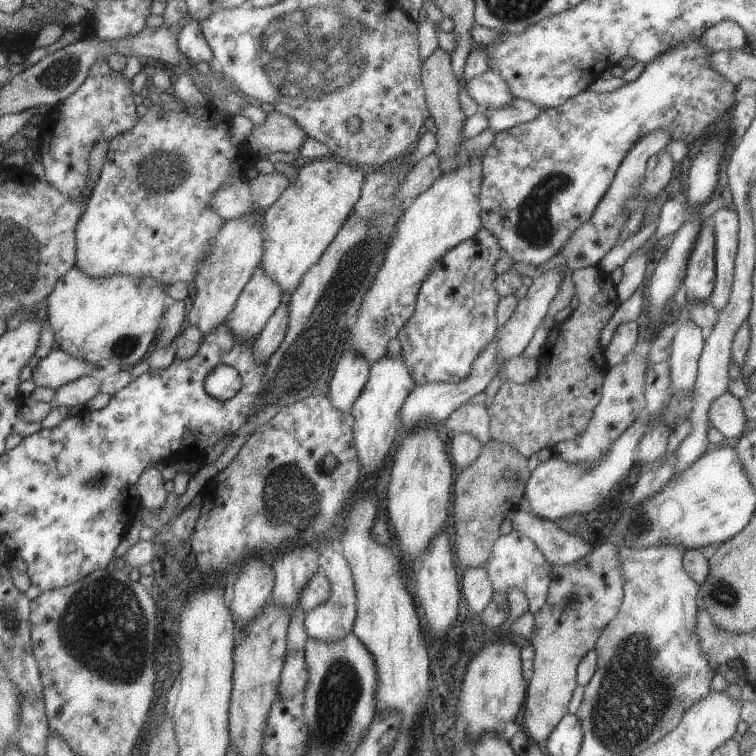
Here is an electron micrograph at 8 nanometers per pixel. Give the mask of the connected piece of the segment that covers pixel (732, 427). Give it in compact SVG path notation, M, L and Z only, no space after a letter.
M725 392L709 406L709 422L724 436L726 443L738 439L745 431L745 416L739 399Z

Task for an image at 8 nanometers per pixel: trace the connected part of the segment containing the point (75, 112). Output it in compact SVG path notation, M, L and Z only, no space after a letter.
M97 58L89 66L85 80L65 100L49 107L37 126L34 151L43 166L45 182L61 196L83 200L85 207L90 197L83 196L88 188L89 152L95 143L107 141L109 144L110 138L133 128L137 122L137 101L126 70L122 74L113 72L105 58Z

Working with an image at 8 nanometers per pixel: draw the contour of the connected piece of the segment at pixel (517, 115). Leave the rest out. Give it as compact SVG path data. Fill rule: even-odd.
M512 98L505 106L482 109L482 113L487 118L487 129L498 133L509 130L516 124L529 122L533 118L537 118L541 110L542 108L527 102L527 100Z

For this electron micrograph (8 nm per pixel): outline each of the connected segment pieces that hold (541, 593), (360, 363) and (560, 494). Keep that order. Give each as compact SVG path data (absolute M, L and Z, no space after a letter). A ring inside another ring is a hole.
M511 530L506 535L499 535L493 542L491 554L489 554L485 566L494 592L505 592L509 588L523 590L523 594L527 597L528 611L531 614L537 612L545 604L551 582L551 565L533 544L533 541L521 532Z
M350 345L343 352L332 371L329 388L324 392L335 410L350 412L355 398L367 382L369 366L369 362Z
M645 412L639 414L619 438L613 440L611 448L595 464L589 462L577 462L571 464L553 455L548 460L539 462L530 472L525 484L524 497L531 511L538 517L556 522L560 518L567 518L573 514L585 515L596 509L601 502L611 496L611 488L614 488L634 465L632 454L639 439L643 438L647 428L649 416Z

